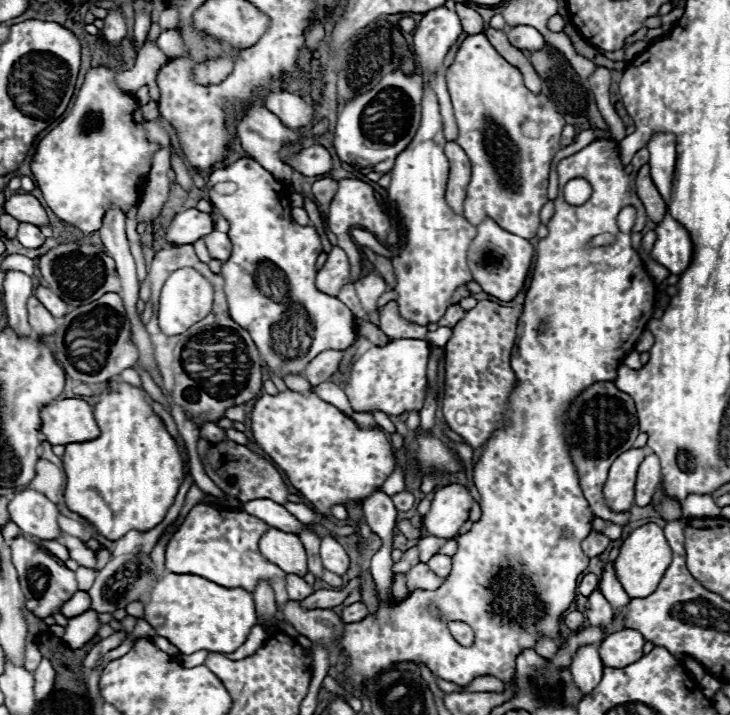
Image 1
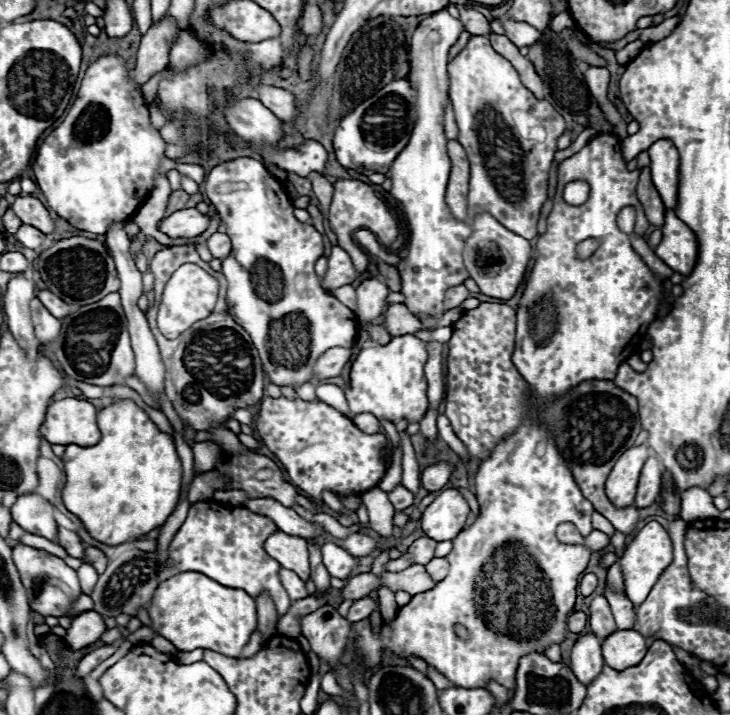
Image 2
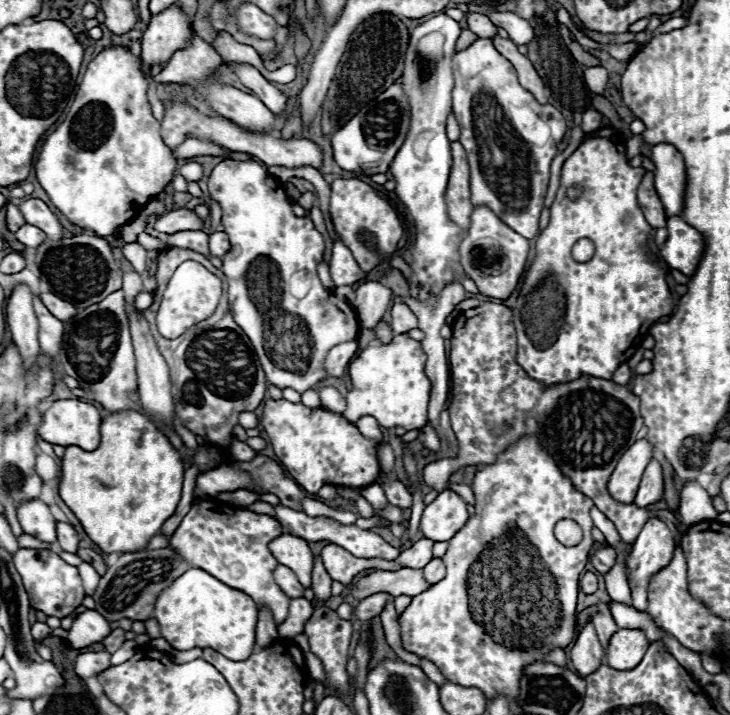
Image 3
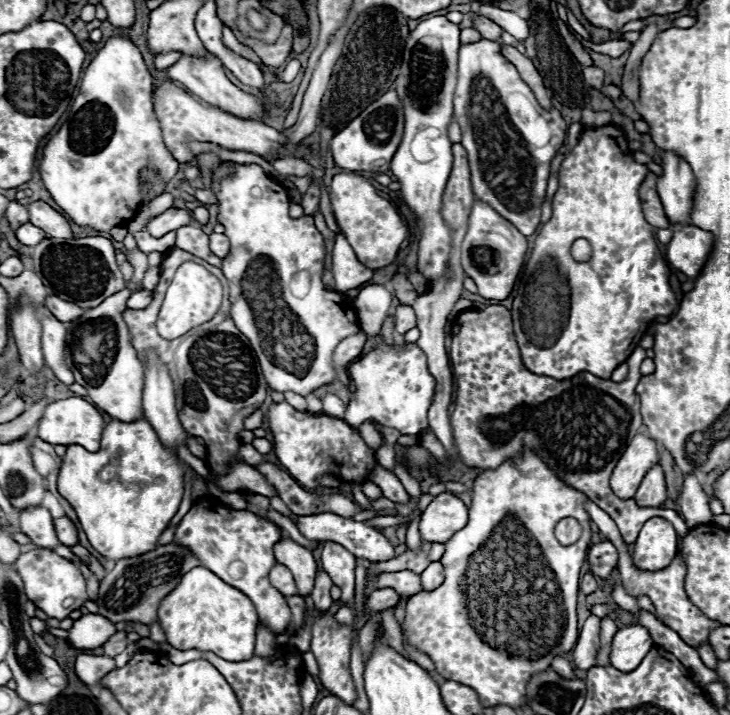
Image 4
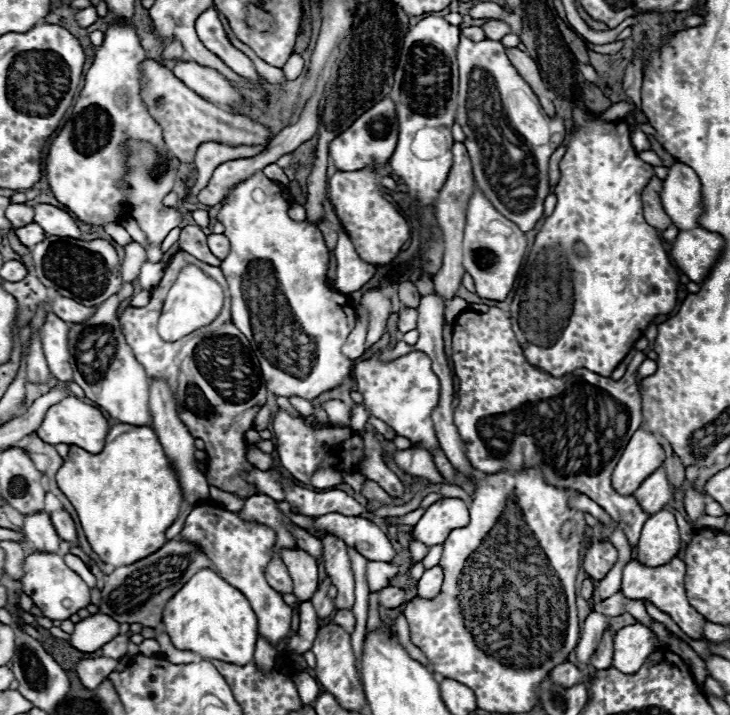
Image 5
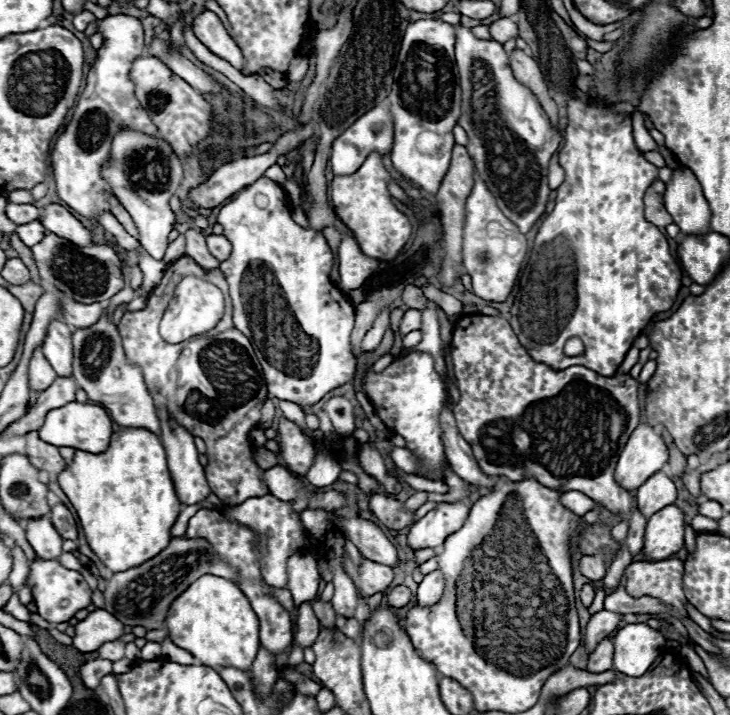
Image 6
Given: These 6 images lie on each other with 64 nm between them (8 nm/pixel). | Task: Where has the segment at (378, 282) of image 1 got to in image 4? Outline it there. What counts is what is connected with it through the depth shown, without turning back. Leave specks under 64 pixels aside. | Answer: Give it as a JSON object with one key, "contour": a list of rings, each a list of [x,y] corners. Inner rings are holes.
{"contour":[[[370,284],[370,286],[364,286],[360,290],[358,298],[354,300],[354,308],[358,312],[360,328],[368,336],[380,334],[382,322],[386,320],[388,310],[390,310],[390,302],[392,302],[392,296],[384,286]]]}

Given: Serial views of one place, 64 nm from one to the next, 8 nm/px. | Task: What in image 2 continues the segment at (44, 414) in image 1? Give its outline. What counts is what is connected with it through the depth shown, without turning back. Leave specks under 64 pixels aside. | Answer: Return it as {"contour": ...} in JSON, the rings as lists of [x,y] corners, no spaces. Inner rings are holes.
{"contour":[[[64,398],[48,406],[40,432],[50,444],[94,446],[100,440],[96,414],[98,410],[90,402]]]}

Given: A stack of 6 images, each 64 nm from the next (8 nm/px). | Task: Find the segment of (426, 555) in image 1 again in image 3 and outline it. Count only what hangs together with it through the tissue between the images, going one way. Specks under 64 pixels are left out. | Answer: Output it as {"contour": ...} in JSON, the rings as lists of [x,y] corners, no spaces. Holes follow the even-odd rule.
{"contour":[[[422,538],[412,548],[402,550],[400,556],[396,558],[398,566],[400,568],[416,568],[416,570],[424,568],[424,564],[428,564],[428,560],[432,560],[432,544],[434,544],[432,540]]]}

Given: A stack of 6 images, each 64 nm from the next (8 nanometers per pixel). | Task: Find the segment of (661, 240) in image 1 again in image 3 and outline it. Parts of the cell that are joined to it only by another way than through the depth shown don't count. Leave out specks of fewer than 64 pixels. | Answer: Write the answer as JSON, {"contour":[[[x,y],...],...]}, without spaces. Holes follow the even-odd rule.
{"contour":[[[678,216],[668,218],[666,228],[668,228],[668,240],[662,246],[660,256],[670,268],[680,270],[686,276],[692,276],[704,256],[706,248],[704,234],[692,228],[690,224],[686,224]]]}

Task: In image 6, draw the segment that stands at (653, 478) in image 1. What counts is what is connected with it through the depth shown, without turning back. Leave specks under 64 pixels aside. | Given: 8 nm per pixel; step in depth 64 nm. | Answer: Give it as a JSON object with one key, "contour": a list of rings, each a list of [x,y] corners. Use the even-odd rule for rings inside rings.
{"contour":[[[656,472],[638,488],[638,510],[648,520],[648,516],[664,508],[664,504],[674,504],[676,496],[676,484],[664,472]]]}

